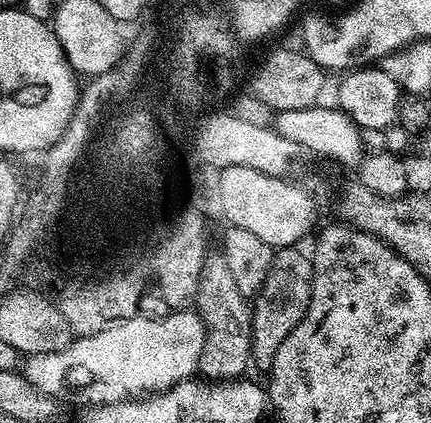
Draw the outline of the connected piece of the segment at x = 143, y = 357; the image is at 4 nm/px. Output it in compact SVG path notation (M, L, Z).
M170 311L167 317L153 321L150 317L135 315L112 325L105 325L100 331L88 333L71 340L70 345L60 351L41 353L27 360L24 376L42 393L57 397L63 402L71 401L81 407L96 405L115 405L117 401L128 401L141 398L143 395L163 393L178 385L181 381L189 381L198 373L198 360L204 351L206 342L206 324L197 312Z

